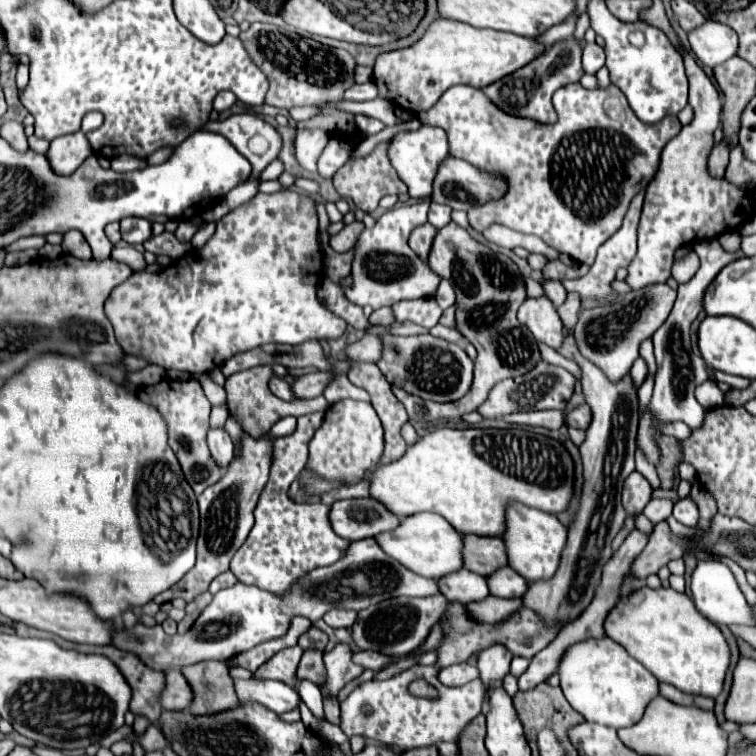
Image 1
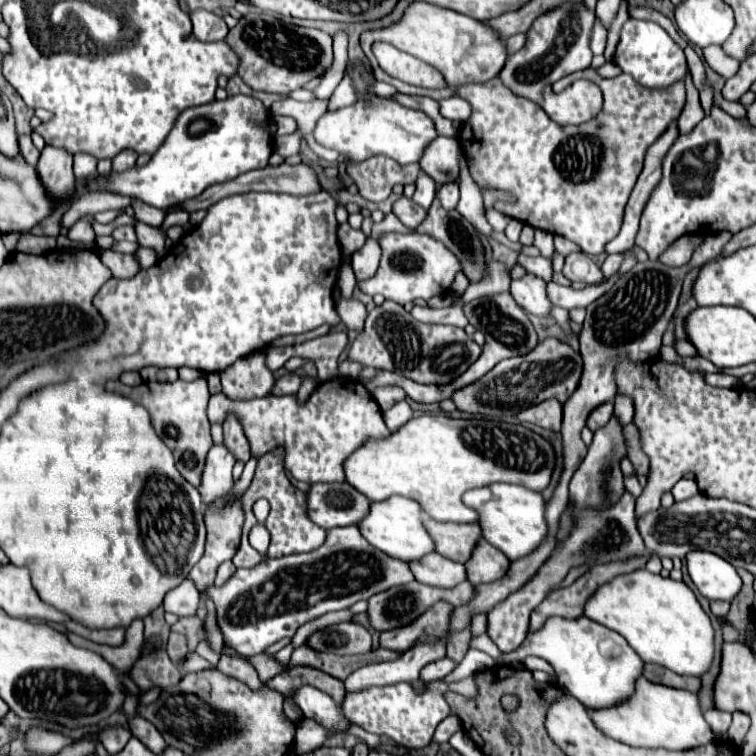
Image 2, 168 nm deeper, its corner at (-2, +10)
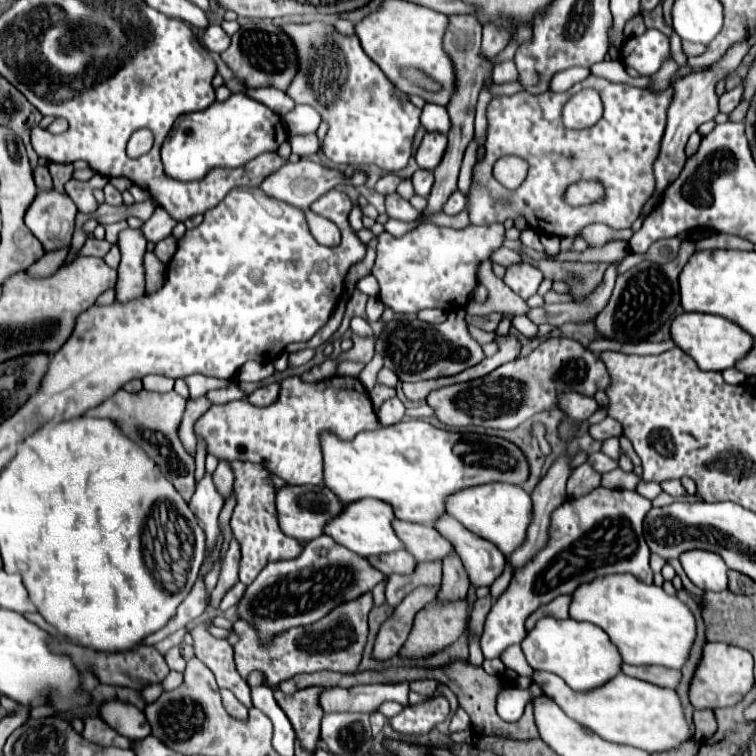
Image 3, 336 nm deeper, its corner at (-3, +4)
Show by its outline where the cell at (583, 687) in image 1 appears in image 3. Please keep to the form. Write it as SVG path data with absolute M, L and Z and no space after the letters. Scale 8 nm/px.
M542 618L536 628L528 632L528 638L524 638L522 652L534 670L544 670L560 676L576 692L590 692L604 686L622 668L620 650L610 642L608 634L594 624L576 622L572 618Z

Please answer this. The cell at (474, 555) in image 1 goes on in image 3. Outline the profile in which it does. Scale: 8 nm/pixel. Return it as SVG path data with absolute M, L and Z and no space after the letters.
M396 520L396 534L408 546L408 552L418 562L436 562L454 554L454 546L430 524L412 524Z

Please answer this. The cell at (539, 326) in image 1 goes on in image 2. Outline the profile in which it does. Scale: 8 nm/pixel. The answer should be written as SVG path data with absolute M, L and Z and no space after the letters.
M529 272L519 280L511 280L511 296L527 312L537 316L549 316L551 302L547 298L545 280L539 280L539 276L531 276Z

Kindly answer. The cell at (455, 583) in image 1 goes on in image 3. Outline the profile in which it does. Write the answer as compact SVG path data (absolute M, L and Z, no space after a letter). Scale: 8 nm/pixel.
M398 552L398 554L384 554L380 558L368 558L372 560L372 566L376 566L384 574L412 574L418 566L418 560L410 552Z

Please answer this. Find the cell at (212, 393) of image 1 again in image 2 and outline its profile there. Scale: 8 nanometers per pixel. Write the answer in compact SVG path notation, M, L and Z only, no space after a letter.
M337 376L335 380L321 382L305 400L305 404L297 402L297 396L263 396L253 400L229 400L225 394L215 394L209 400L207 406L207 418L211 424L223 424L223 416L227 412L235 412L239 416L239 422L243 424L243 432L247 436L247 442L251 444L251 456L263 456L275 448L285 450L285 468L291 472L293 478L313 484L313 482L345 482L343 474L343 462L345 458L355 452L361 444L369 440L369 436L385 438L389 434L381 408L375 404L373 396L367 392L367 388L353 378Z

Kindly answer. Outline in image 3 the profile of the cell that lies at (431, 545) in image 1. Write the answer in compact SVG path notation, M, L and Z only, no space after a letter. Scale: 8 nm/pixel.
M364 498L364 500L358 500L354 504L348 504L348 510L344 514L340 514L340 516L342 518L336 518L336 522L328 524L328 530L324 530L324 534L336 538L336 542L346 546L348 550L352 550L356 554L362 554L366 558L406 550L404 542L394 532L392 522L396 520L396 516L394 516L394 508L388 502Z

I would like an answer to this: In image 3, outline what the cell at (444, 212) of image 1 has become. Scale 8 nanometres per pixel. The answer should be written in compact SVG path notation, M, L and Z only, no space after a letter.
M456 192L452 194L452 198L448 198L448 202L444 204L444 214L458 214L462 208L464 208L464 196L462 192Z

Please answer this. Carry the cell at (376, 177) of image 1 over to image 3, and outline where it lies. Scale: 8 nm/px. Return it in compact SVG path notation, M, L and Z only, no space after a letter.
M386 174L386 176L382 176L382 178L376 182L374 190L376 190L378 194L382 194L382 196L388 196L388 194L396 192L396 188L398 188L400 182L402 182L402 178L400 178L398 174Z

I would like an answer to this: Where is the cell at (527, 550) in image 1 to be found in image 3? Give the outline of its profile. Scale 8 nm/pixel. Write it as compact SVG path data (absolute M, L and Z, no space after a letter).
M494 482L488 486L474 486L472 490L460 490L460 494L452 494L452 498L448 498L448 514L462 522L464 528L468 528L470 532L498 546L504 556L510 556L526 540L526 532L532 522L532 498L520 486Z

